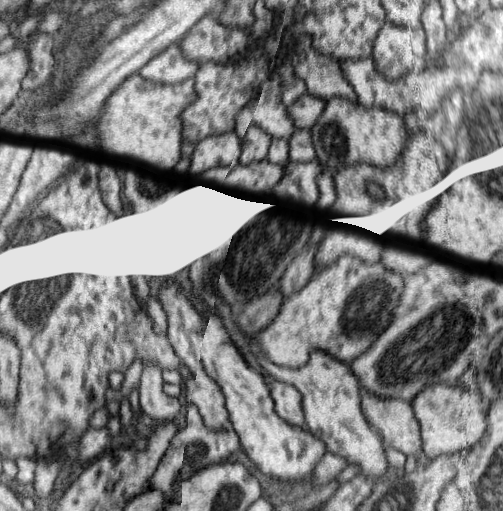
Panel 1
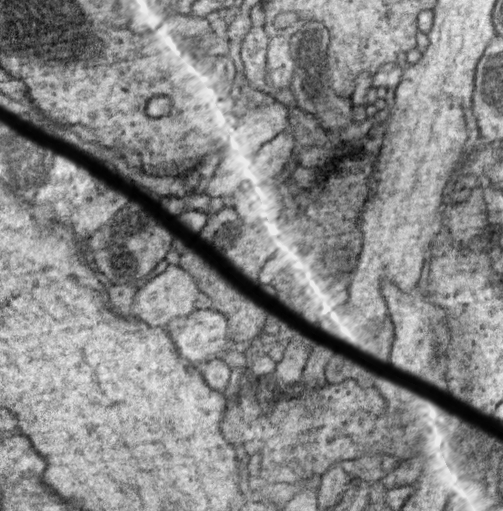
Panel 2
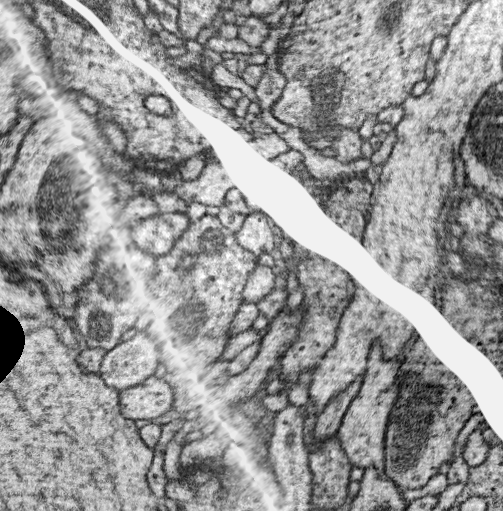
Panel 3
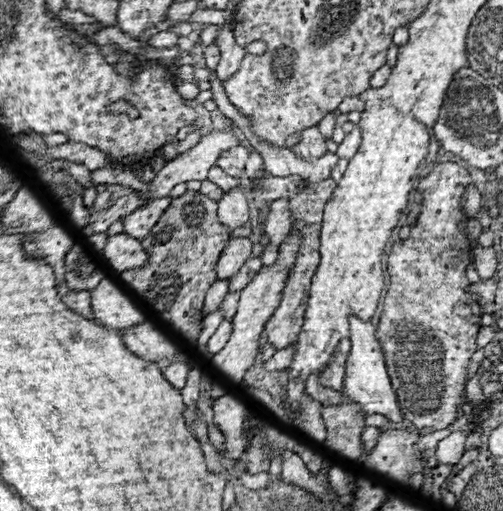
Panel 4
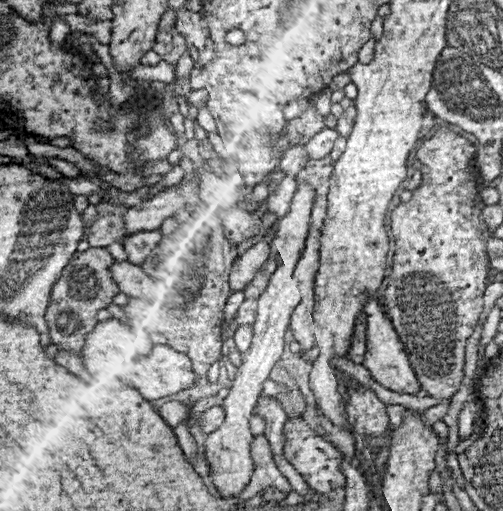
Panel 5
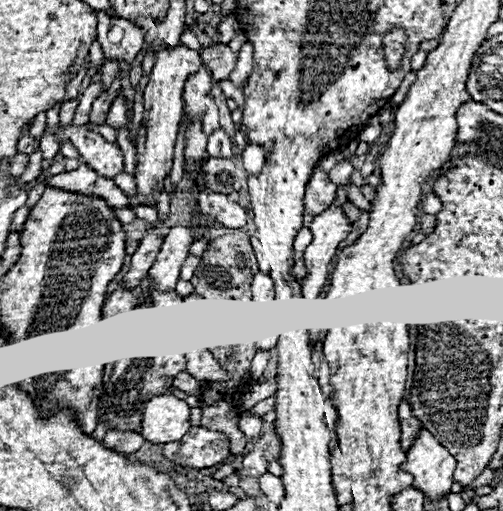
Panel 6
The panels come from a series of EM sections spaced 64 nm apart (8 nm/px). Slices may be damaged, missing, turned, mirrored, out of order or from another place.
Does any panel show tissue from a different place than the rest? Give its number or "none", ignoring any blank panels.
1

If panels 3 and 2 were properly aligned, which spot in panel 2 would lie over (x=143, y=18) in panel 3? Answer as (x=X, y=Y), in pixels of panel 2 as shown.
(x=128, y=26)

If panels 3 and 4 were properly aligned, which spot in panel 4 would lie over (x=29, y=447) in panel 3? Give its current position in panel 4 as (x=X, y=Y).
(x=46, y=419)

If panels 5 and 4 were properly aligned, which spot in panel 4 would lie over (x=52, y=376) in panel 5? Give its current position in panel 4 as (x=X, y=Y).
(x=60, y=322)

